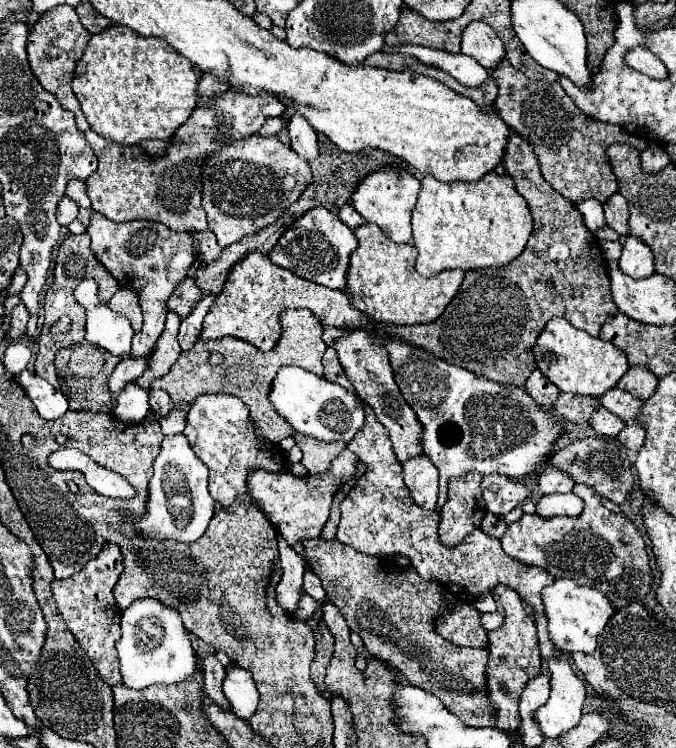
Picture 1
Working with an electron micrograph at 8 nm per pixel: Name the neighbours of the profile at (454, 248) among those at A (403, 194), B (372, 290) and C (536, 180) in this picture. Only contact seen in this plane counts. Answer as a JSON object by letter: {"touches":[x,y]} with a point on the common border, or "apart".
{"A":{"touches":[412,210]},"B":{"touches":[433,275]},"C":{"touches":[528,236]}}

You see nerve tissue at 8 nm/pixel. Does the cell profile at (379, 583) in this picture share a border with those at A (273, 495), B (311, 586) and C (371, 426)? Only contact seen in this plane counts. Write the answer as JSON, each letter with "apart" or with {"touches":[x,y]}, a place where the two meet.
{"A":{"touches":[311,538]},"B":{"touches":[318,579]},"C":{"touches":[434,581]}}

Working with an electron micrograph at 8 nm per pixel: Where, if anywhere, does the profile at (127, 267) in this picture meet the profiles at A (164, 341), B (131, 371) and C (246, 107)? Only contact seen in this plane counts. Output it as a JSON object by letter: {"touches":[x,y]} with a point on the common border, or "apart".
{"A":{"touches":[160,334]},"B":{"touches":[139,357]},"C":{"touches":[140,218]}}

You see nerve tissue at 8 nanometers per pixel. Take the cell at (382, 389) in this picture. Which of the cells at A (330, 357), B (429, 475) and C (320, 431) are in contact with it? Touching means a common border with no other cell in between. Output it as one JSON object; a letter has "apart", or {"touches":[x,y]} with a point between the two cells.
{"A":{"touches":[343,369]},"B":{"touches":[412,456]},"C":{"touches":[359,398]}}

